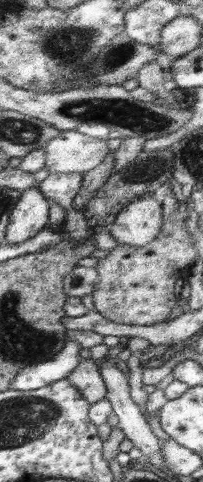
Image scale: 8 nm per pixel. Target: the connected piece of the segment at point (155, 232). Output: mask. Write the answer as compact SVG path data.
M151 193L143 194L123 207L115 215L109 232L119 245L145 247L160 236L162 226L162 203Z

